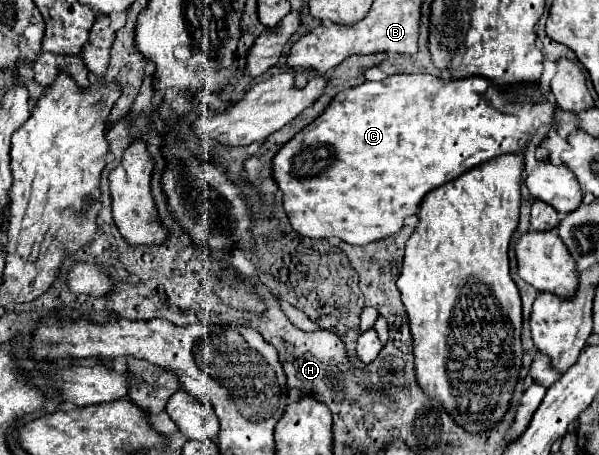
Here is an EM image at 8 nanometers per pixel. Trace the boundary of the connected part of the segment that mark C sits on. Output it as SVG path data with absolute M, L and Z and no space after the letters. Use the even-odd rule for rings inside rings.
M390 75L382 81L364 81L362 85L354 87L354 89L346 89L346 91L340 91L332 101L330 105L326 107L326 111L314 119L314 123L306 125L300 135L294 135L294 139L286 141L282 145L282 149L278 151L278 155L272 159L272 175L274 175L274 181L278 185L278 189L282 191L282 201L284 201L284 211L294 227L294 231L298 231L300 235L304 237L322 237L322 239L330 239L330 237L338 237L340 241L344 243L350 243L350 245L366 245L366 243L372 243L372 241L378 241L378 239L384 239L388 235L394 235L396 231L402 229L404 225L404 219L408 215L416 215L418 213L418 205L420 201L424 199L424 195L452 179L456 179L458 175L462 175L464 171L476 167L478 163L482 161L488 161L488 159L494 159L494 157L500 157L504 153L518 153L518 149L524 153L526 157L526 185L530 189L530 193L552 205L558 213L562 215L568 215L572 213L574 209L580 207L582 203L582 189L574 177L574 173L566 167L566 165L552 165L550 161L536 161L534 157L534 151L536 151L536 145L548 137L548 131L552 127L552 121L554 121L554 105L546 101L546 93L540 91L538 83L534 85L520 85L520 87L510 87L510 89L498 89L496 85L492 85L488 79L482 79L482 77L468 77L468 79L458 79L458 81L444 81L444 79L438 79L438 77L432 77L432 75ZM534 119L540 119L540 127L538 131L534 131Z

